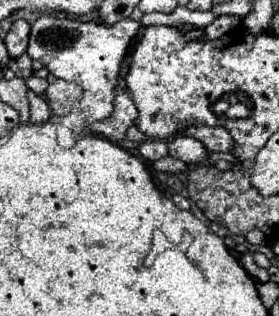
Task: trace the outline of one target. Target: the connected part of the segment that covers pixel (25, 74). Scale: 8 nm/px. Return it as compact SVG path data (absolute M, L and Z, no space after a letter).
M22 54L22 56L16 60L16 64L18 64L18 70L20 70L20 76L22 76L22 78L30 78L30 76L34 74L32 58L30 58L28 54Z

